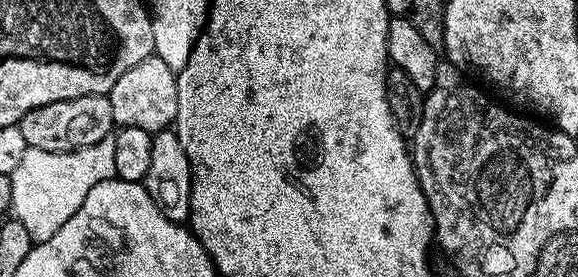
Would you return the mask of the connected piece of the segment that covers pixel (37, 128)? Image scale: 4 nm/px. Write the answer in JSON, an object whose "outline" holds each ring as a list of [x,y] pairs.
{"outline":[[[82,95],[65,101],[53,101],[49,105],[29,109],[29,113],[19,119],[17,126],[28,147],[57,154],[75,152],[93,146],[112,134],[115,127],[113,105],[109,105],[107,95]]]}

